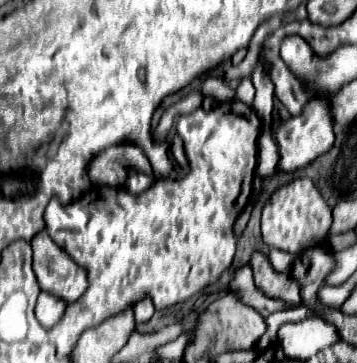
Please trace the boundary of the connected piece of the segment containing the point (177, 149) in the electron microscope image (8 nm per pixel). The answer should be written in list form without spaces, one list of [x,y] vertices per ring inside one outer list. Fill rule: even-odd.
[[[175,136],[173,138],[173,144],[171,144],[171,155],[172,157],[181,164],[181,168],[189,168],[189,164],[187,164],[187,156],[185,156],[185,152],[183,152],[183,142],[179,140],[179,136]]]

